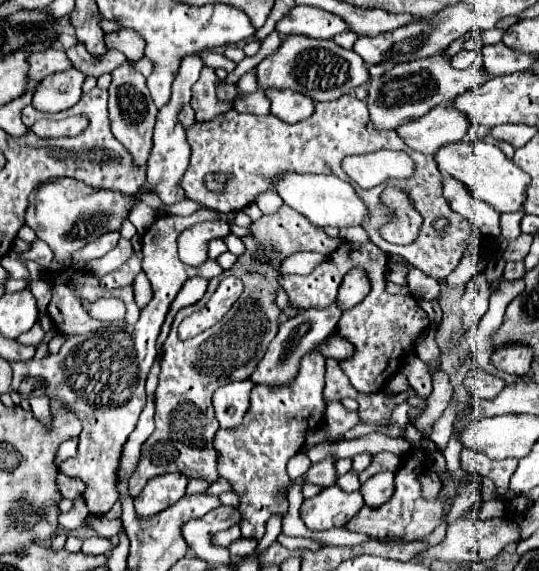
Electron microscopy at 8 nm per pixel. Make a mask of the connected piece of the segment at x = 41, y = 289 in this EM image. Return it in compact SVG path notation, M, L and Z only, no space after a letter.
M44 279L34 280L30 284L30 290L36 298L39 311L46 311L52 297L51 284Z

